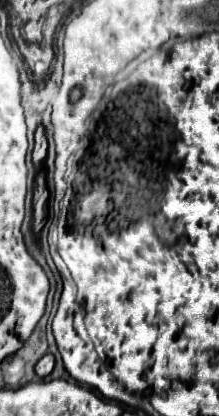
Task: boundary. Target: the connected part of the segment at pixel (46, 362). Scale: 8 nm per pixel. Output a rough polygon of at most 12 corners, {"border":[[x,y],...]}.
{"border":[[48,352],[38,360],[36,374],[40,378],[52,372],[54,356]]}

